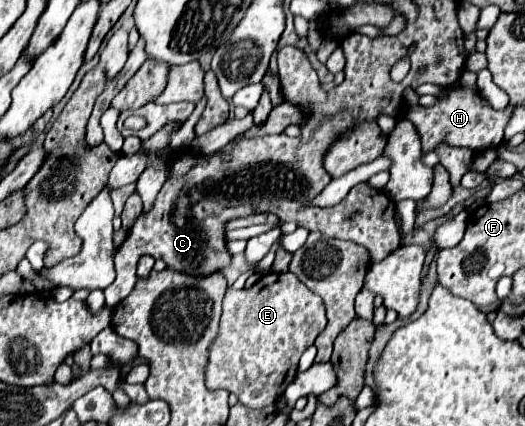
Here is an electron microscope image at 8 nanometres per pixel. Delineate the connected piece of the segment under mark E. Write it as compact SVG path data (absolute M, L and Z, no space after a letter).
M291 272L267 274L245 290L229 288L223 298L219 334L205 366L207 388L229 390L247 408L275 404L295 380L303 350L315 342L325 324L323 302Z

